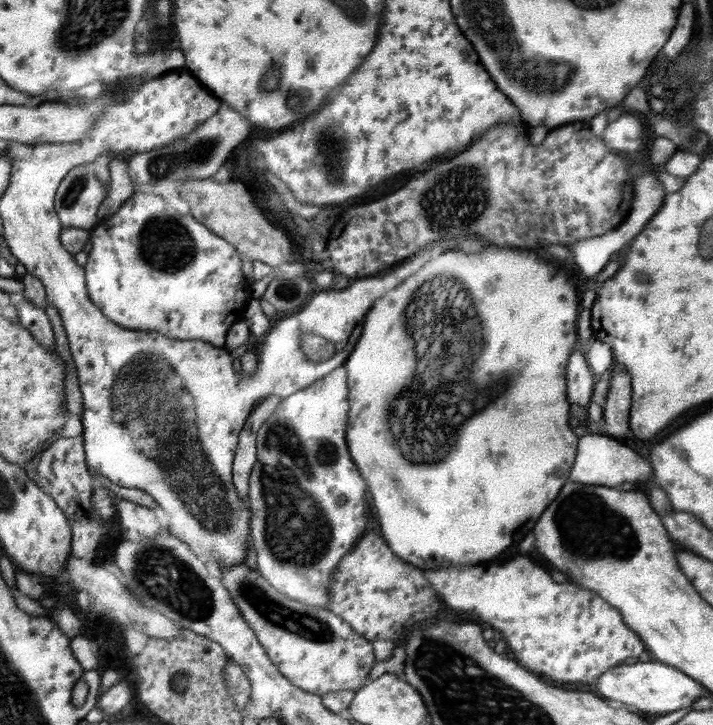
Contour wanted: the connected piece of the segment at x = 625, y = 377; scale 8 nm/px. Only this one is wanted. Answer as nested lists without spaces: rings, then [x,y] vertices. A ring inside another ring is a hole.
[[[615,362],[610,370],[608,399],[603,405],[605,434],[612,436],[612,438],[628,438],[630,436],[628,426],[631,407],[630,374],[625,366],[619,362]]]

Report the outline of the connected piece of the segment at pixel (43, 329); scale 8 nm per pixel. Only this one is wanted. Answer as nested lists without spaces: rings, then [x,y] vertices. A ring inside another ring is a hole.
[[[24,296],[24,301],[18,305],[17,313],[20,324],[36,338],[36,342],[39,342],[44,348],[55,350],[54,330],[46,311],[36,308],[36,305]]]

